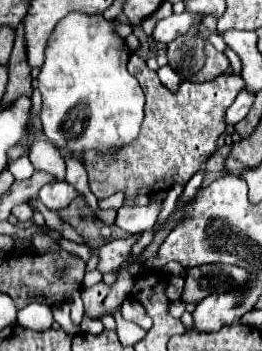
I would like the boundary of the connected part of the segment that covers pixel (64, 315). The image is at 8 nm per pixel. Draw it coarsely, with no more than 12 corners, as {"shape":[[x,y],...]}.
{"shape":[[68,302],[54,306],[54,320],[66,330],[74,334],[74,328],[70,322],[70,306]]}

